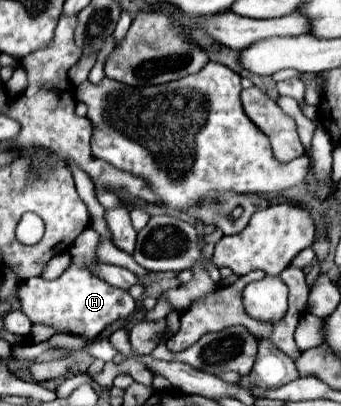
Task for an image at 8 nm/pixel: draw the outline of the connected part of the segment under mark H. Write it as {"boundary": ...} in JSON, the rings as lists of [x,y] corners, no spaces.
{"boundary":[[[87,227],[73,243],[71,255],[73,261],[65,273],[53,281],[45,281],[41,277],[33,277],[21,283],[19,299],[21,311],[31,319],[31,323],[49,325],[61,329],[63,333],[83,335],[83,337],[97,337],[109,323],[117,319],[125,319],[135,311],[135,299],[125,291],[107,285],[105,281],[97,279],[91,271],[85,269],[87,261],[95,259],[95,247],[99,243],[99,233]]]}

